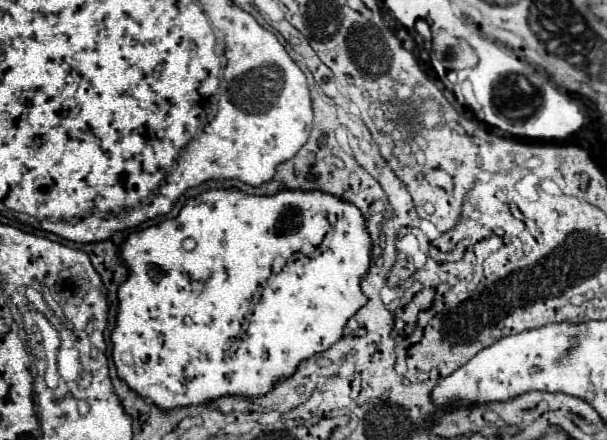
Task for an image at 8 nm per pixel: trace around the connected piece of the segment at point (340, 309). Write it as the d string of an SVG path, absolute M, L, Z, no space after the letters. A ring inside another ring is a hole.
M207 190L197 198L191 198L175 220L165 220L159 226L135 232L121 246L121 258L129 266L129 278L119 288L119 314L117 326L111 334L113 342L113 362L117 366L117 374L121 380L129 384L139 396L153 400L163 410L173 410L177 406L205 404L219 396L245 396L255 398L263 396L271 390L275 380L291 376L299 362L311 358L317 352L327 350L343 336L343 328L351 316L367 302L361 292L361 280L369 270L369 252L371 238L365 232L365 218L357 206L345 202L337 196L325 192L303 192L303 190L281 190L275 196L247 196L239 190ZM187 238L195 240L193 250L183 250L183 242ZM155 272L155 278L149 276Z

